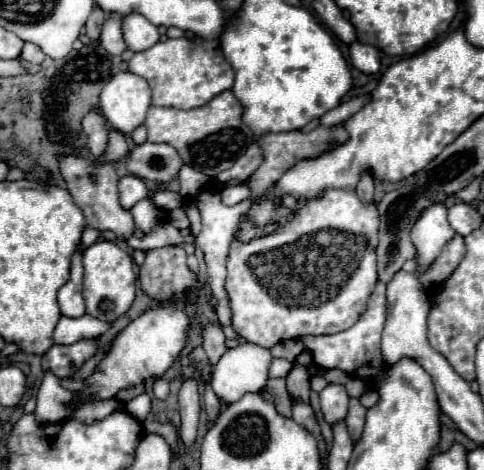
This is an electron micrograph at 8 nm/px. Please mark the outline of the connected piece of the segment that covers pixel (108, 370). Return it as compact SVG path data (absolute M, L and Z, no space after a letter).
M167 304L157 310L147 310L137 320L133 320L111 344L111 350L97 366L97 370L85 380L87 388L79 396L95 394L97 400L113 398L119 390L145 382L153 376L163 376L165 370L175 362L179 352L185 346L185 332L191 324L183 304Z

